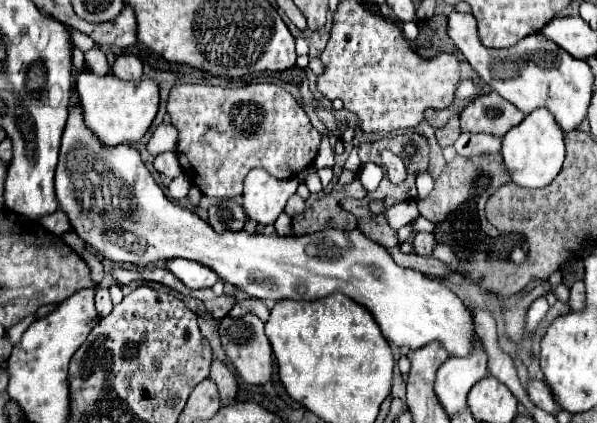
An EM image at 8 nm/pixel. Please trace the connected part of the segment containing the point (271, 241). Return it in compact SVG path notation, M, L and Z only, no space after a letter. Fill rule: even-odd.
M73 89L69 99L69 117L63 131L59 165L55 171L55 193L59 205L67 211L73 231L85 241L87 247L99 251L105 259L115 263L131 263L139 267L151 267L167 259L189 259L205 267L211 267L221 281L231 283L241 289L247 297L255 299L323 299L335 291L351 297L355 303L363 305L389 343L395 343L399 349L419 349L431 341L439 341L451 355L463 357L471 351L471 337L475 333L473 317L465 309L465 303L437 279L423 277L419 271L399 267L385 247L365 237L359 229L327 229L307 235L281 237L277 233L261 235L247 231L225 231L217 233L205 219L201 219L191 209L173 203L165 197L163 189L155 183L153 175L141 161L141 155L131 145L107 147L99 143L99 137L83 123L83 107L79 107L79 95Z

